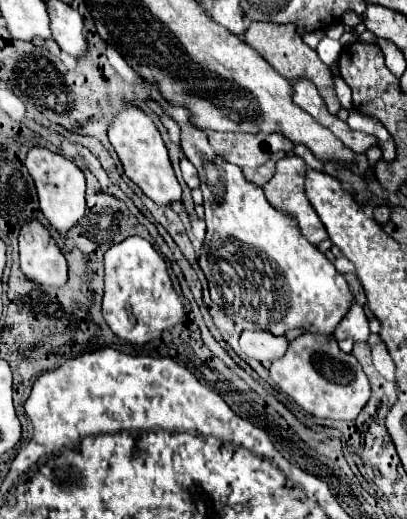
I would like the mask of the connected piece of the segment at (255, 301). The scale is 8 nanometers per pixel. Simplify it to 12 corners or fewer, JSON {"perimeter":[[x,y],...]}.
{"perimeter":[[153,83],[199,171],[199,265],[237,325],[333,333],[353,297]]}

